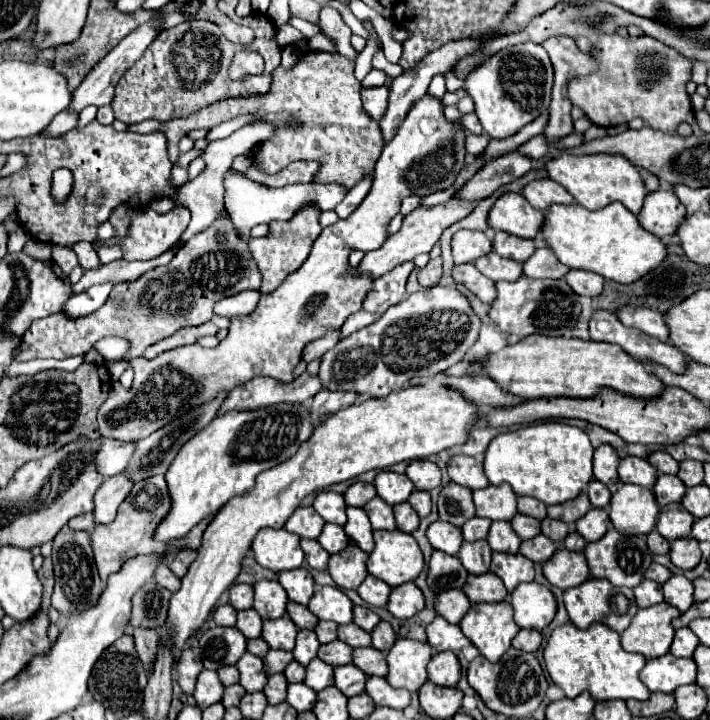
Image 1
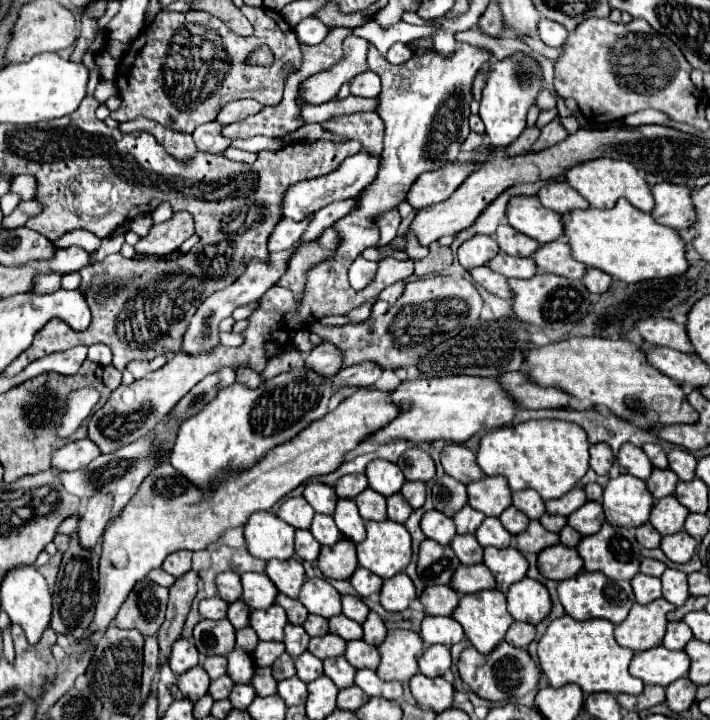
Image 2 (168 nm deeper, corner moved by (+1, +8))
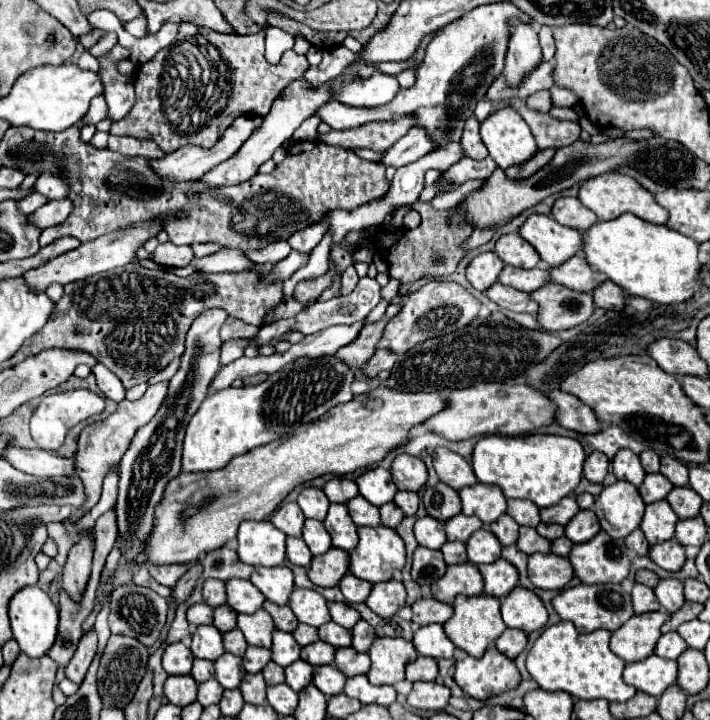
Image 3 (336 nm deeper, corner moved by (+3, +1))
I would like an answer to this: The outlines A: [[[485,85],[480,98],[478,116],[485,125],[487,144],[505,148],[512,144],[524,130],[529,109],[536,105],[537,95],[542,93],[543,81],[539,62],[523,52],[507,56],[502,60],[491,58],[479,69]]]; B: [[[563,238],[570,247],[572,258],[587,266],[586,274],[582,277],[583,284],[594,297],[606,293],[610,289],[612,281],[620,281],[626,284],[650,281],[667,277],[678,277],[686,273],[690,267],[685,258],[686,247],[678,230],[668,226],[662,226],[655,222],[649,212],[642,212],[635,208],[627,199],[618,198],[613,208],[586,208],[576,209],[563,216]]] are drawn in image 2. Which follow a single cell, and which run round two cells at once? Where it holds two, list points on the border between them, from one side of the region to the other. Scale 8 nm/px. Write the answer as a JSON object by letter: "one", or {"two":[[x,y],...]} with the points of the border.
{"A":"one","B":{"two":[[588,268],[596,267],[602,269],[613,279]]}}

